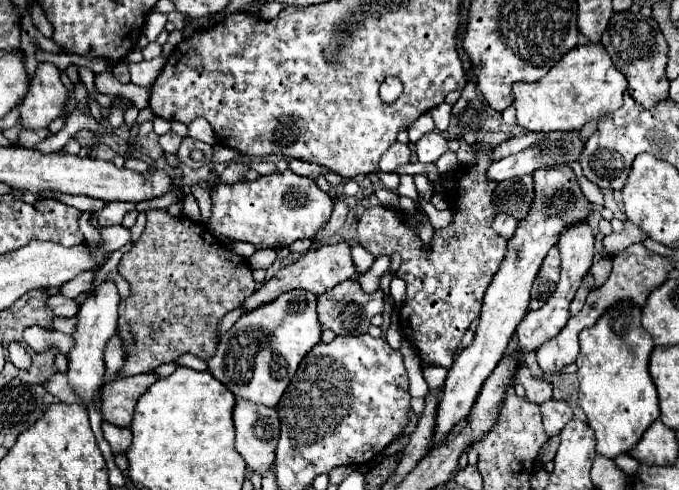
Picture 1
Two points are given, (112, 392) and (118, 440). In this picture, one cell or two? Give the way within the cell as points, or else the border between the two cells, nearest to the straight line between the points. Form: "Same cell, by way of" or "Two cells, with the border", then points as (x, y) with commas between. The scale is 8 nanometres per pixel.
Two cells, with the border (103, 421), (107, 421), (107, 423), (112, 423), (117, 427), (130, 428)

